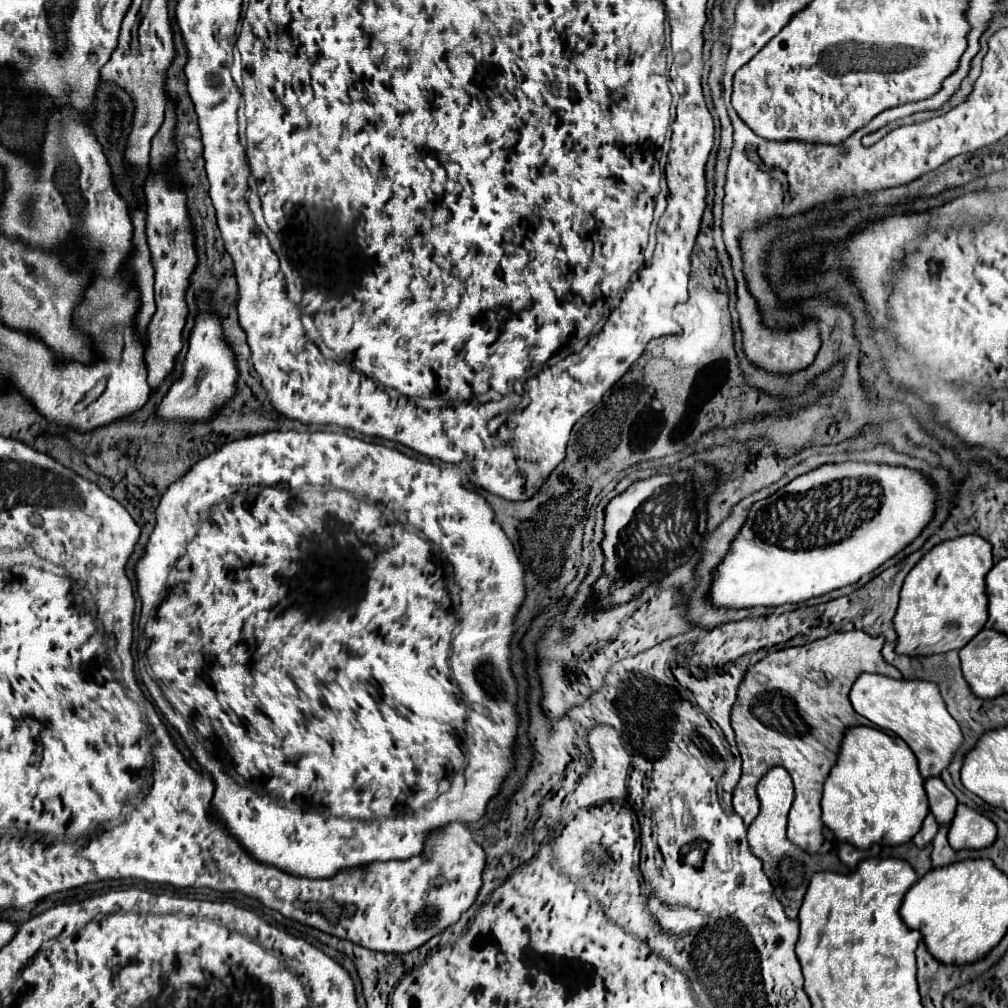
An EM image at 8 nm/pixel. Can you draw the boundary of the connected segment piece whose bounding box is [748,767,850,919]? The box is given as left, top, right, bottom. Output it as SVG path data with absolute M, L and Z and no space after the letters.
M772 767L758 783L758 799L760 799L760 815L748 827L748 843L752 853L764 863L764 873L774 885L774 895L784 905L786 915L790 919L798 919L798 911L802 899L806 895L810 877L818 871L832 871L832 873L850 873L850 869L838 859L836 851L826 855L810 855L798 847L794 847L786 839L786 823L790 805L794 801L794 783L784 767Z

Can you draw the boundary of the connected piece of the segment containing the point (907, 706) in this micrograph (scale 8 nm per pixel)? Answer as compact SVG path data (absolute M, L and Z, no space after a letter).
M862 673L850 691L850 701L856 711L874 725L896 733L908 743L918 759L918 767L924 779L938 777L950 763L954 753L964 743L964 735L956 719L946 711L940 691L930 681L896 681L884 675Z

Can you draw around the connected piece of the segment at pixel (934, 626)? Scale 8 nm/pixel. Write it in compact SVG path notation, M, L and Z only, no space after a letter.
M964 535L958 539L944 541L930 549L908 573L902 593L900 593L900 605L894 617L894 629L898 633L898 655L934 655L930 651L952 651L966 645L988 621L988 597L986 597L986 585L984 577L992 569L992 547L986 543L986 539L978 535Z

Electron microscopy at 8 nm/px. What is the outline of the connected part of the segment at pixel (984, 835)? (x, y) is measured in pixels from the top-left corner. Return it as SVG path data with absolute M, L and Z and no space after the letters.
M958 805L948 841L954 849L986 849L996 841L996 825L966 805Z

